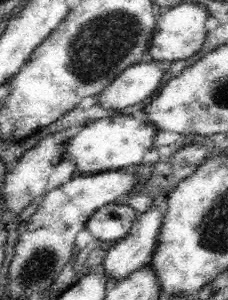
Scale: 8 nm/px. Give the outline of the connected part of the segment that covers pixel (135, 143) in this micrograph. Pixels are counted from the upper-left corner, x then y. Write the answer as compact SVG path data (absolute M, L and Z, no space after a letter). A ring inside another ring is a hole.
M113 114L85 125L65 143L61 159L74 161L76 168L84 175L137 168L144 154L155 148L152 142L154 142L156 132L158 128L153 128L148 120L138 120L128 114Z

